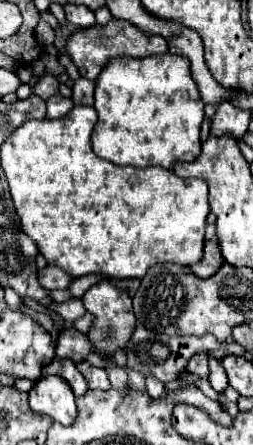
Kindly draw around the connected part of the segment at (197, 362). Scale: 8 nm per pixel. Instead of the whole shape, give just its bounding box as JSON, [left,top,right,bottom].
[186,354,210,378]

